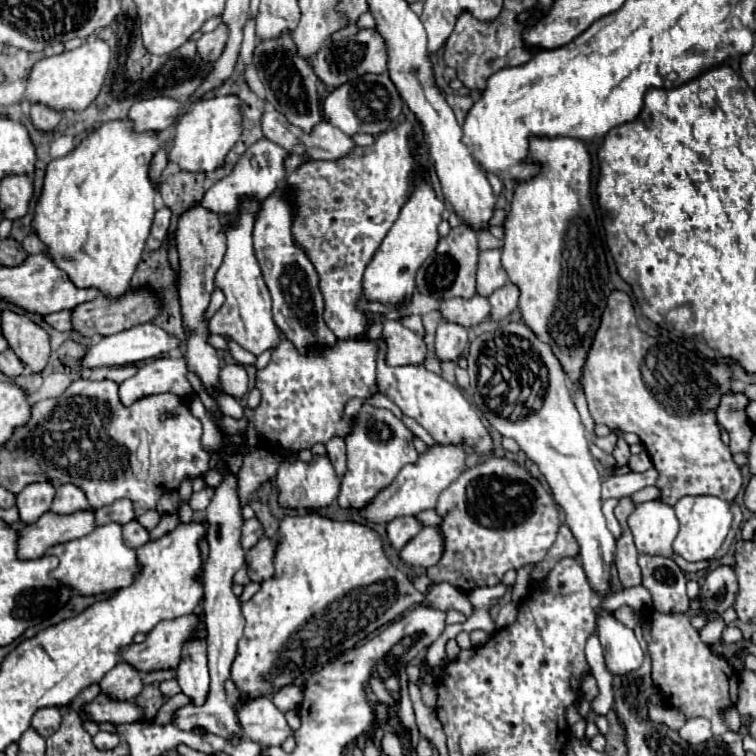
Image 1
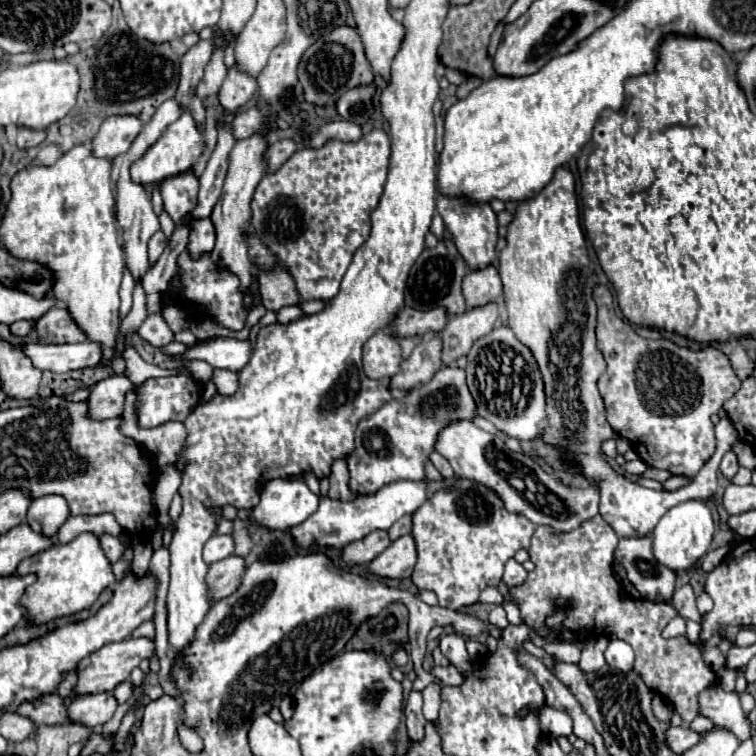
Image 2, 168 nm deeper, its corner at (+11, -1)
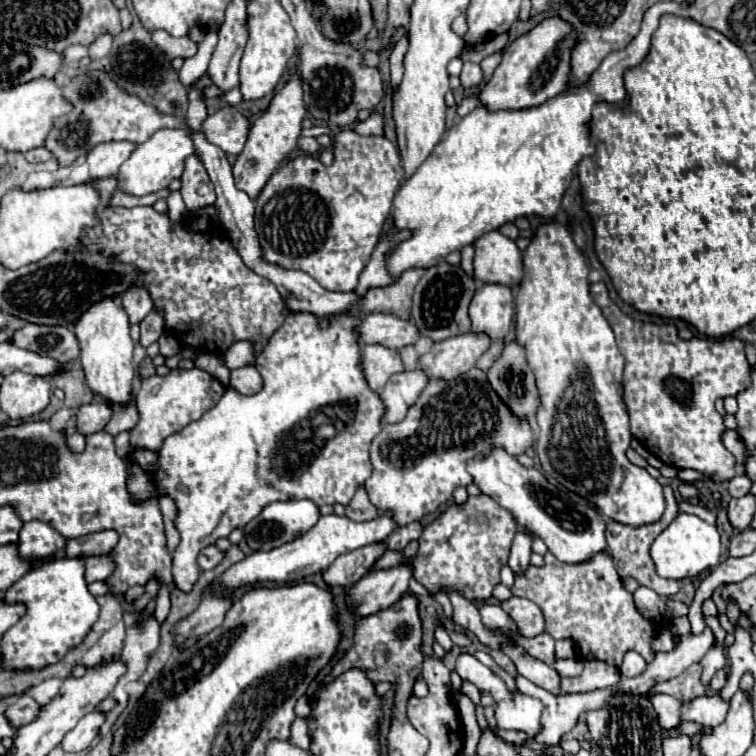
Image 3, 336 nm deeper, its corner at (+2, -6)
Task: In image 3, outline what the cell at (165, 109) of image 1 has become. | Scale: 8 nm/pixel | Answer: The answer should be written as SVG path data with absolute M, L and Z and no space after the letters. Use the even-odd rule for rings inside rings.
M109 142L109 144L99 144L87 154L87 164L91 172L91 180L101 180L115 176L121 168L121 164L131 156L135 144L129 142Z

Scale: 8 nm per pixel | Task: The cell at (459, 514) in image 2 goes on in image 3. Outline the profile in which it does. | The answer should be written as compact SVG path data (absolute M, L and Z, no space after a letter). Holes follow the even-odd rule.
M485 494L469 496L467 504L449 506L443 516L423 530L419 550L413 558L405 558L399 550L387 550L371 570L389 570L409 564L413 568L413 578L425 588L437 592L441 586L449 586L467 600L483 602L491 596L495 584L499 584L499 570L509 558L509 544L517 528L521 526L515 524L513 516L509 516L493 498Z

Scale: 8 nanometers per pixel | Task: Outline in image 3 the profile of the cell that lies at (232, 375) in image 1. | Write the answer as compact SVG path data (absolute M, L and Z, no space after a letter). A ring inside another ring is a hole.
M243 366L243 368L231 370L231 384L229 386L235 388L239 394L251 396L263 388L263 378L255 366Z

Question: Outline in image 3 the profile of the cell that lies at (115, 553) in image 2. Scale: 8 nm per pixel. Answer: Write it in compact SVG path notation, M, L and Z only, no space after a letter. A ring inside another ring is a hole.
M91 556L85 558L85 580L87 582L95 582L95 580L105 580L107 576L111 576L115 564L113 558L107 556Z

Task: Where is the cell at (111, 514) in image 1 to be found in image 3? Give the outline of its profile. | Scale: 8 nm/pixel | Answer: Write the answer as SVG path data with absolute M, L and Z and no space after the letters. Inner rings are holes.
M105 530L105 532L73 538L73 540L67 540L65 554L67 554L67 558L103 556L103 554L109 554L115 548L117 540L119 540L119 536L113 530Z

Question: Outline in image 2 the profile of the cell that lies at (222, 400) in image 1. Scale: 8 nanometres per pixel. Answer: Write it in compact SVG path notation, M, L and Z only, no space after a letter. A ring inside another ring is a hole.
M192 361L188 369L190 369L192 377L194 377L198 383L202 383L202 385L206 385L206 383L210 381L210 377L212 377L212 365L206 363L206 361Z

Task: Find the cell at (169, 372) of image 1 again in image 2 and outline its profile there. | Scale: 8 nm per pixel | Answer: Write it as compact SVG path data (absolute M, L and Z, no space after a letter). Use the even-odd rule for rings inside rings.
M112 375L96 383L88 397L88 407L92 407L92 419L120 417L124 411L126 393L138 389L140 385L134 385L126 375Z

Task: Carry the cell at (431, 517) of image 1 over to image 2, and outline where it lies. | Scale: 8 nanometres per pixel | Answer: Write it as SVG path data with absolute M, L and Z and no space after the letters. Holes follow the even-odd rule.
M404 515L402 519L398 519L390 529L388 529L388 535L390 539L398 539L402 535L408 535L412 531L412 515Z

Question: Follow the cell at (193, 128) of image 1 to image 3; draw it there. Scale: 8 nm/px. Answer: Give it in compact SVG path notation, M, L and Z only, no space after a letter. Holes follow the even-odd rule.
M177 128L157 130L147 142L135 146L131 156L121 164L121 170L117 174L117 188L133 196L159 192L167 188L173 178L181 176L185 166L185 156L189 156L191 152L193 152L193 140L185 130L177 130Z

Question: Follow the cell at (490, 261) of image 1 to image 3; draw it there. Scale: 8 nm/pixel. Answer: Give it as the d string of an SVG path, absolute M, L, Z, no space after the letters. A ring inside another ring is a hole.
M485 284L475 292L469 306L471 332L485 334L491 338L491 342L503 340L511 330L513 312L511 290L501 284Z

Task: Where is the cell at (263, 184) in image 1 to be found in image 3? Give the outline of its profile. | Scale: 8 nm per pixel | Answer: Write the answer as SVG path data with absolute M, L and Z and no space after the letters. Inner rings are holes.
M301 136L297 146L299 146L303 152L307 152L307 154L317 154L317 152L321 150L321 146L319 146L317 138L305 138L305 136Z

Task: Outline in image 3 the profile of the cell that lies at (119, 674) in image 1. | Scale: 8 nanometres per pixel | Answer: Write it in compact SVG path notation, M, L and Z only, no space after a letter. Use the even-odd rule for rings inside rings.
M91 712L83 716L73 730L69 730L61 742L65 752L83 752L91 746L93 738L99 734L99 728L105 720L105 714L101 712Z

